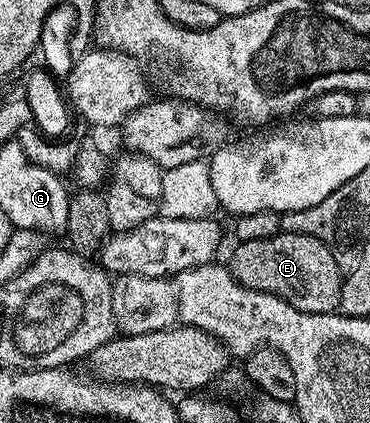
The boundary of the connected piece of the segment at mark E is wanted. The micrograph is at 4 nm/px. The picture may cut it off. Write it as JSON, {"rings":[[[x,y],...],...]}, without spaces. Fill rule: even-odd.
{"rings":[[[281,230],[275,237],[237,243],[234,248],[233,260],[228,260],[227,266],[247,289],[278,295],[303,313],[331,315],[338,310],[343,272],[323,241]]]}

